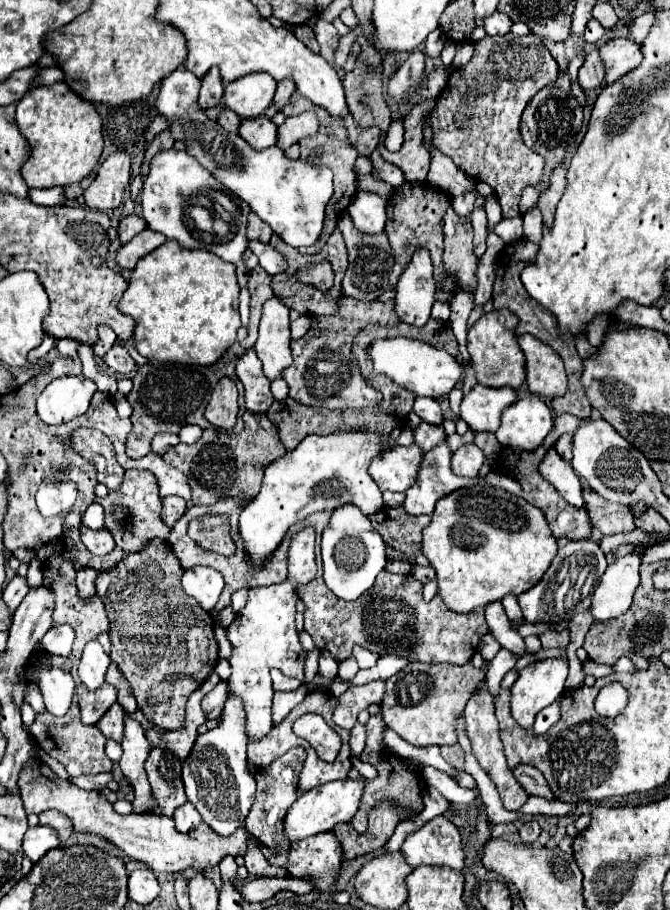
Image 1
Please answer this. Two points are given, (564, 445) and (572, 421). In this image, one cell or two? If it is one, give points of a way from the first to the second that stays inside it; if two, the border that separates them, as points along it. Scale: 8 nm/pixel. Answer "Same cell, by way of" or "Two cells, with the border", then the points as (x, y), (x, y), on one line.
Two cells, with the border (554, 446), (557, 442), (557, 439), (562, 434), (573, 434)

